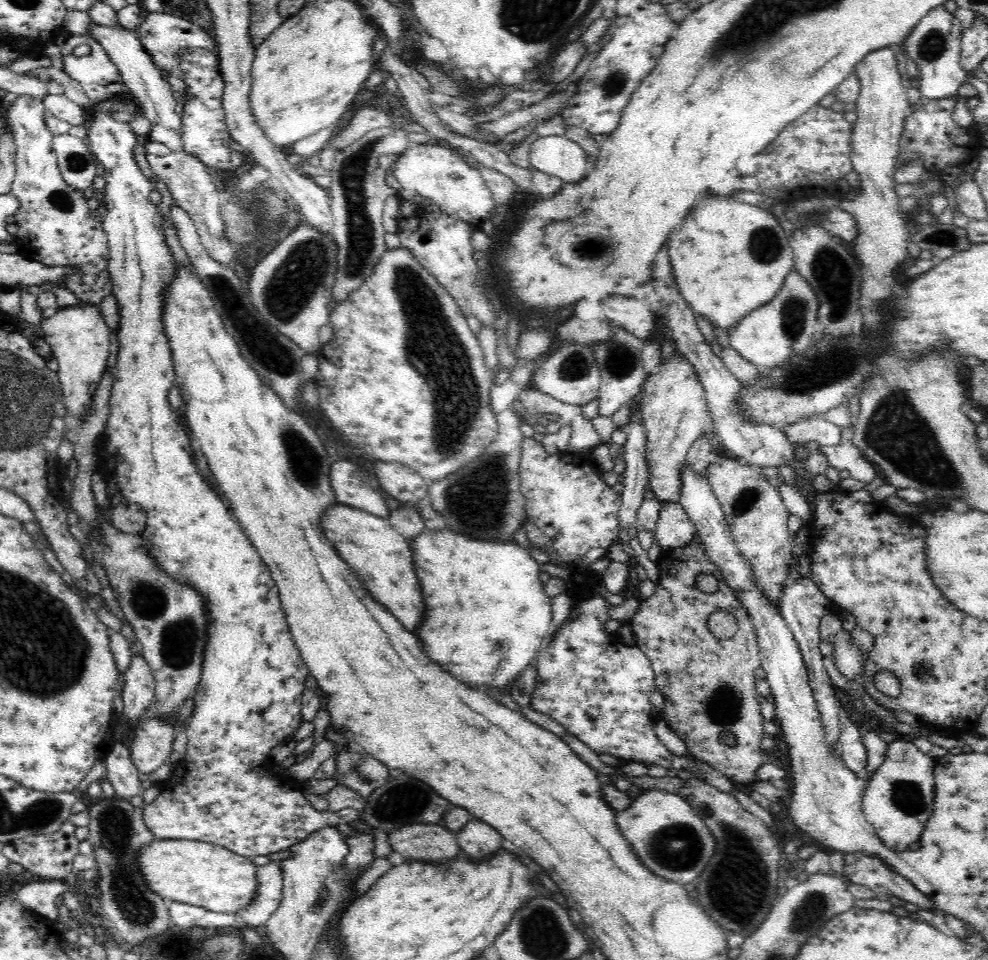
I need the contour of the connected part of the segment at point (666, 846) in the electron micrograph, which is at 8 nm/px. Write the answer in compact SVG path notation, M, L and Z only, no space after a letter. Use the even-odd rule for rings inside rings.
M655 788L642 789L642 794L634 797L632 804L618 814L618 828L648 870L678 884L688 884L698 878L716 852L712 831L696 815L692 805L681 796Z

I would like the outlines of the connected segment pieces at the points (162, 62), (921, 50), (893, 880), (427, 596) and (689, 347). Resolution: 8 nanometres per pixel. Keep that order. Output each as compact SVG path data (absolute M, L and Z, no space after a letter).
M164 12L143 13L142 24L136 28L143 44L144 50L151 56L156 68L163 74L163 78L168 77L182 79L183 72L180 67L180 54L184 54L188 48L205 48L212 53L217 52L217 44L213 31L202 29L193 24L190 19L179 18Z
M942 5L928 12L905 38L907 58L911 58L921 72L915 84L922 96L932 100L956 97L960 86L965 84L969 74L960 65L962 33L960 22Z
M842 853L844 867L842 876L849 882L863 884L874 892L897 896L906 903L916 904L920 909L934 912L935 904L912 882L894 871L878 855L866 853Z
M444 528L432 536L418 534L410 541L414 550L414 568L426 570L416 572L424 604L428 606L424 620L416 630L424 654L460 682L468 682L470 687L500 689L513 684L535 662L540 648L553 630L551 598L540 581L541 565L516 541L510 544L472 540L462 534L454 534L450 528Z
M662 246L658 252L654 266L652 266L651 284L654 285L656 294L660 296L662 304L665 306L667 326L671 329L671 338L677 345L678 352L682 353L694 367L694 371L704 385L704 398L708 403L710 415L714 422L715 430L721 443L728 453L735 454L742 458L742 462L755 466L756 468L777 468L792 464L796 459L795 447L783 432L782 429L776 429L768 424L748 421L741 414L741 406L738 404L739 390L741 384L732 371L726 367L722 359L712 351L710 343L697 325L697 316L692 312L692 307L688 306L684 297L680 295L680 289L676 284L676 279L672 276L672 264L668 258L668 246Z

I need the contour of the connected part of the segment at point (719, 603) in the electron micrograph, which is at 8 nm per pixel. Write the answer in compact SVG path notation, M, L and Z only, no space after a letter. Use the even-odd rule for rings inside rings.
M697 532L692 542L684 546L684 548L674 548L670 551L662 550L656 563L659 567L659 579L656 582L655 592L650 597L640 600L637 613L628 622L631 624L631 630L635 636L634 644L649 658L651 667L653 668L656 683L655 690L662 693L664 696L665 703L662 708L662 717L666 720L671 729L675 729L675 733L679 738L685 742L688 752L692 757L708 763L708 765L714 767L718 772L727 776L733 783L741 782L742 784L754 784L759 781L756 779L756 770L758 770L762 764L772 762L773 753L766 753L762 750L762 738L764 738L766 734L762 730L764 728L764 716L760 711L761 704L757 700L759 694L756 690L757 679L754 675L756 674L756 670L761 666L761 658L759 655L760 647L757 645L757 636L751 617L748 616L745 606L739 599L739 596L737 596L732 588L727 585L720 569L718 569L712 561L708 560L708 557L706 557L704 545L700 542L700 537L697 535ZM699 574L713 574L718 580L718 590L711 594L700 591L696 587L696 576ZM716 610L726 610L730 612L730 614L734 615L738 621L738 632L736 632L732 638L728 638L728 640L718 640L718 638L712 636L710 630L708 630L708 616L710 616L712 612L716 612Z

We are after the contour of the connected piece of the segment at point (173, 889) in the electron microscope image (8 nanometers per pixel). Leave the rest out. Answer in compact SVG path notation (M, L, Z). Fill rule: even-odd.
M154 840L138 854L138 865L144 875L146 885L158 893L163 900L171 900L182 904L192 904L206 908L211 912L240 913L248 909L256 899L258 879L256 879L257 865L250 857L237 855L226 847L199 840Z

